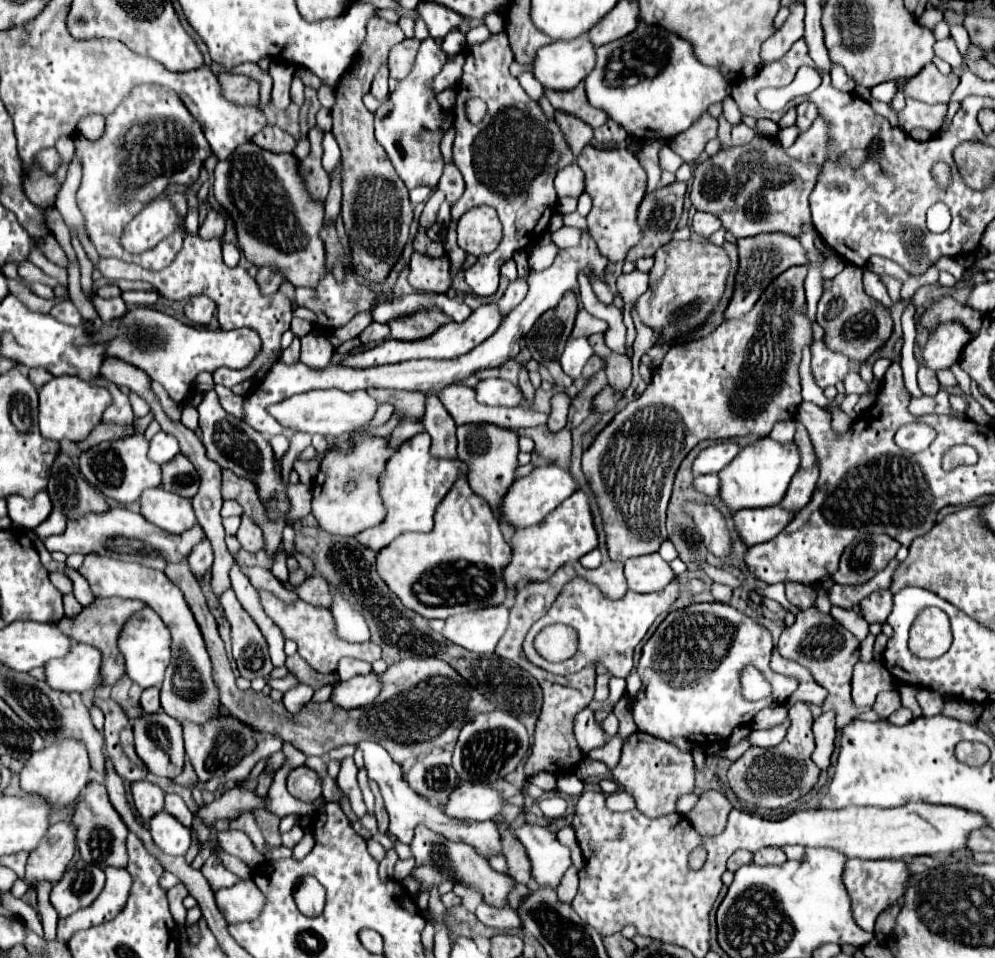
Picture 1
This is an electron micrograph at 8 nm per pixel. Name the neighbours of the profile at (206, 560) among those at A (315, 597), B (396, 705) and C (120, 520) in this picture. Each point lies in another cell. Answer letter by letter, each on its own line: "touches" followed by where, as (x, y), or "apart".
A: apart
B: touches (191, 569)
C: touches (193, 546)

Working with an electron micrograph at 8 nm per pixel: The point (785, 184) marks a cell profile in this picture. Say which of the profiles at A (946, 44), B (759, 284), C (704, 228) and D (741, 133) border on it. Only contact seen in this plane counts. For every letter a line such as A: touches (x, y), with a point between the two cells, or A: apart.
A: apart
B: touches (769, 233)
C: touches (713, 214)
D: touches (751, 139)

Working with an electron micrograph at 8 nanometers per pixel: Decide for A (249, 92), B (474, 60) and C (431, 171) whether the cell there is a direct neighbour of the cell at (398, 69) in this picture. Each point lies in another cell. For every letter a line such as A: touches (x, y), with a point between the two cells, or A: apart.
A: apart
B: apart
C: touches (413, 63)

